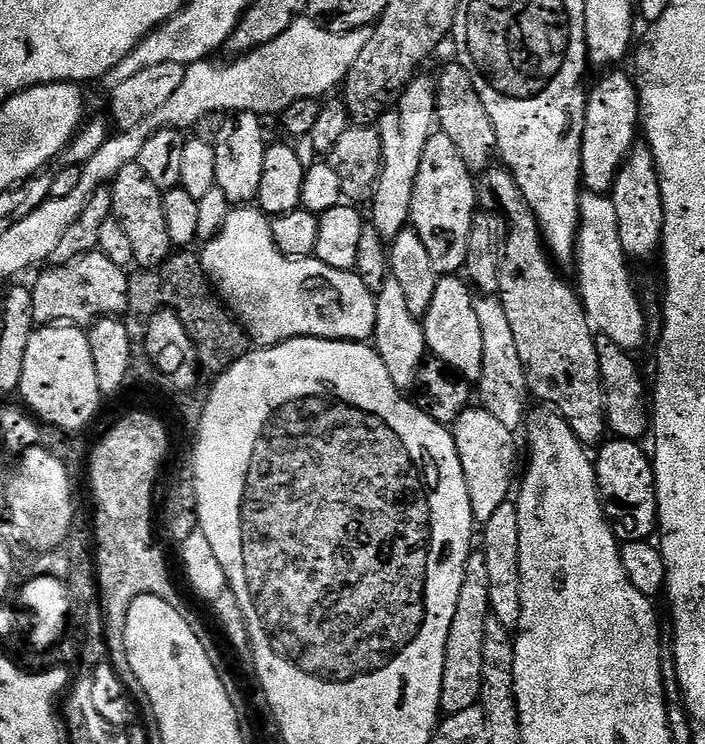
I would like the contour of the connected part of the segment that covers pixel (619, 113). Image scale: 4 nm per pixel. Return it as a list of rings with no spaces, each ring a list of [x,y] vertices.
[[[608,70],[596,85],[591,85],[586,106],[586,122],[582,130],[582,154],[580,155],[580,179],[590,192],[611,193],[616,175],[624,165],[624,159],[632,153],[638,140],[640,123],[640,95],[636,93],[636,81],[620,70]]]

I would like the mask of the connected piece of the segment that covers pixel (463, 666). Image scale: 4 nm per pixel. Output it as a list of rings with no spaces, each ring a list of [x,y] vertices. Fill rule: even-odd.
[[[476,550],[468,558],[462,590],[458,594],[458,606],[450,622],[442,674],[441,713],[453,716],[479,705],[482,694],[482,638],[486,638],[486,622],[491,616],[489,571],[486,570],[483,551]]]

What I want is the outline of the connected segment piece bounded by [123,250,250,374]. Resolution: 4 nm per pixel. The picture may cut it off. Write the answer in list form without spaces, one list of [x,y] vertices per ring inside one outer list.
[[[176,250],[165,264],[155,270],[140,270],[128,281],[128,310],[123,322],[134,342],[143,341],[148,333],[148,320],[162,308],[170,308],[182,318],[182,326],[196,343],[196,351],[202,354],[205,373],[225,372],[231,364],[241,360],[250,351],[248,333],[240,321],[228,311],[219,295],[208,282],[208,275],[199,255],[192,250]]]

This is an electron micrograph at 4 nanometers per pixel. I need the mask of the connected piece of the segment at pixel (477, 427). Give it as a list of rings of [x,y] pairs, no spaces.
[[[470,406],[456,419],[452,428],[455,448],[466,475],[467,492],[470,494],[472,518],[485,525],[500,504],[509,499],[516,466],[516,442],[513,429],[504,426],[498,418],[480,406]]]

